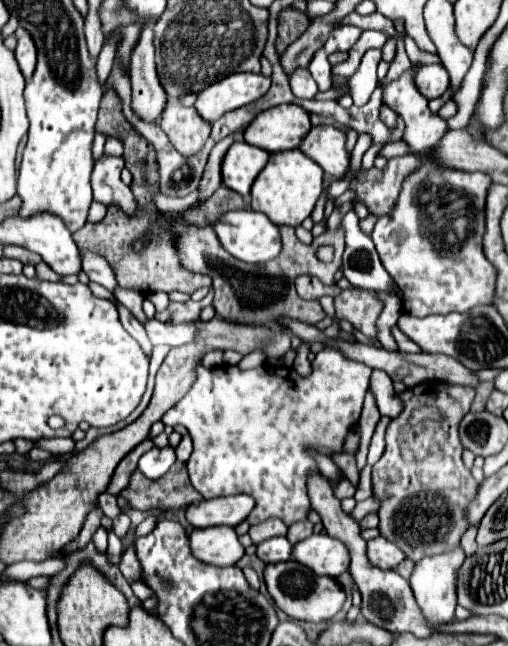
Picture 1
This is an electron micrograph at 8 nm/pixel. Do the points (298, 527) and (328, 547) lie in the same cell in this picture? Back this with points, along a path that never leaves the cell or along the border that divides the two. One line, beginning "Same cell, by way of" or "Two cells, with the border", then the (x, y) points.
Two cells, with the border (294, 545), (298, 544), (299, 542), (302, 542), (303, 540), (305, 540), (305, 538), (309, 538), (309, 536), (312, 536), (314, 534)

